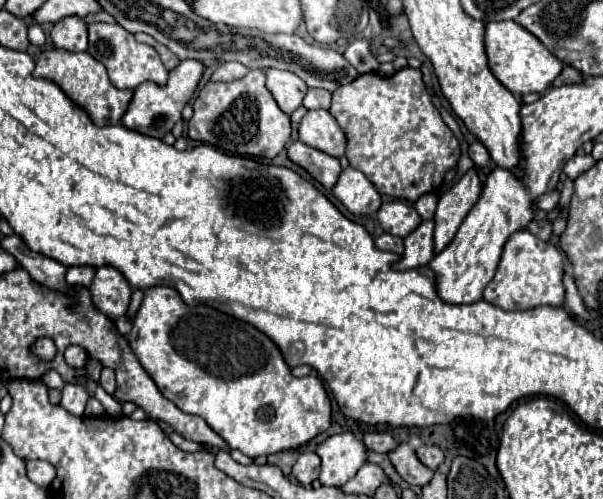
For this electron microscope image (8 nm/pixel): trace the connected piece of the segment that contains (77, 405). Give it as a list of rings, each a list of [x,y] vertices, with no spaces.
[[[65,384],[63,398],[61,398],[59,406],[65,408],[73,416],[83,416],[87,400],[89,400],[89,394],[87,394],[85,386],[81,386],[81,384]]]

